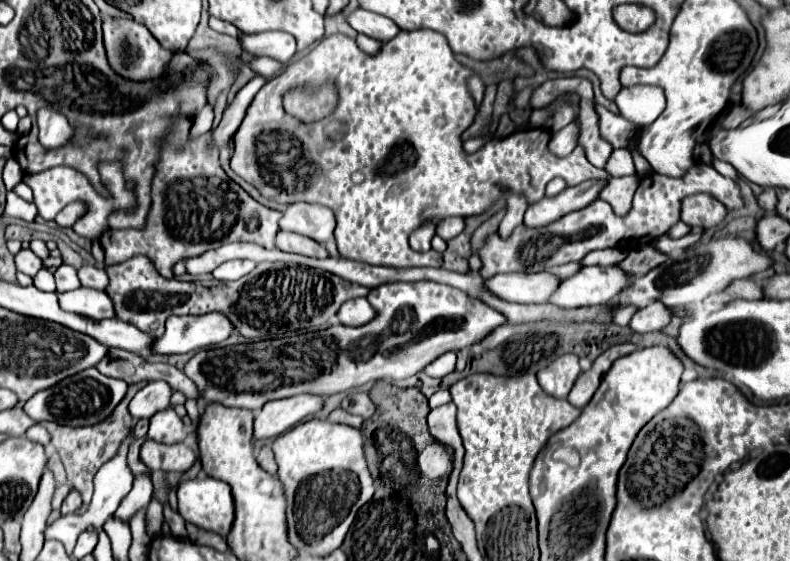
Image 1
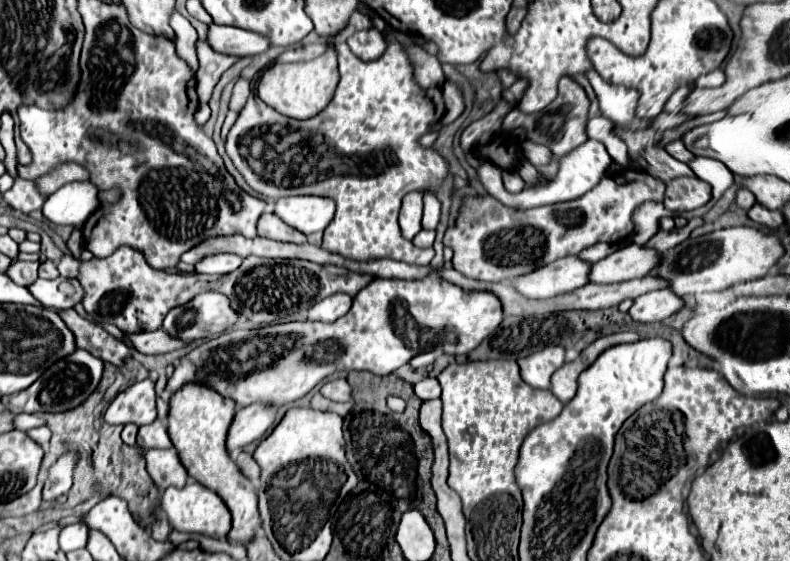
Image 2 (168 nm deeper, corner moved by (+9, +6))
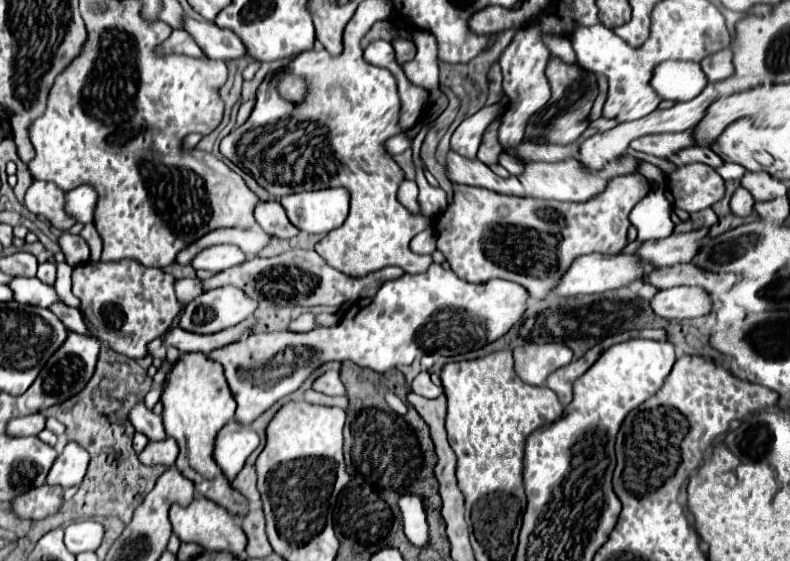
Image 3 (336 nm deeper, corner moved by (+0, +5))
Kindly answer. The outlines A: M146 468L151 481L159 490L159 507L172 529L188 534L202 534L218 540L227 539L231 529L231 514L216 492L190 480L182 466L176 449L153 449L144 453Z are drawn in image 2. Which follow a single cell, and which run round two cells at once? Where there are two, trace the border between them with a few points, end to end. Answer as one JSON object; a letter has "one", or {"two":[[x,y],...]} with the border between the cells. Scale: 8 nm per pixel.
{"A":{"two":[[189,479],[181,487],[170,485],[160,495]]}}

